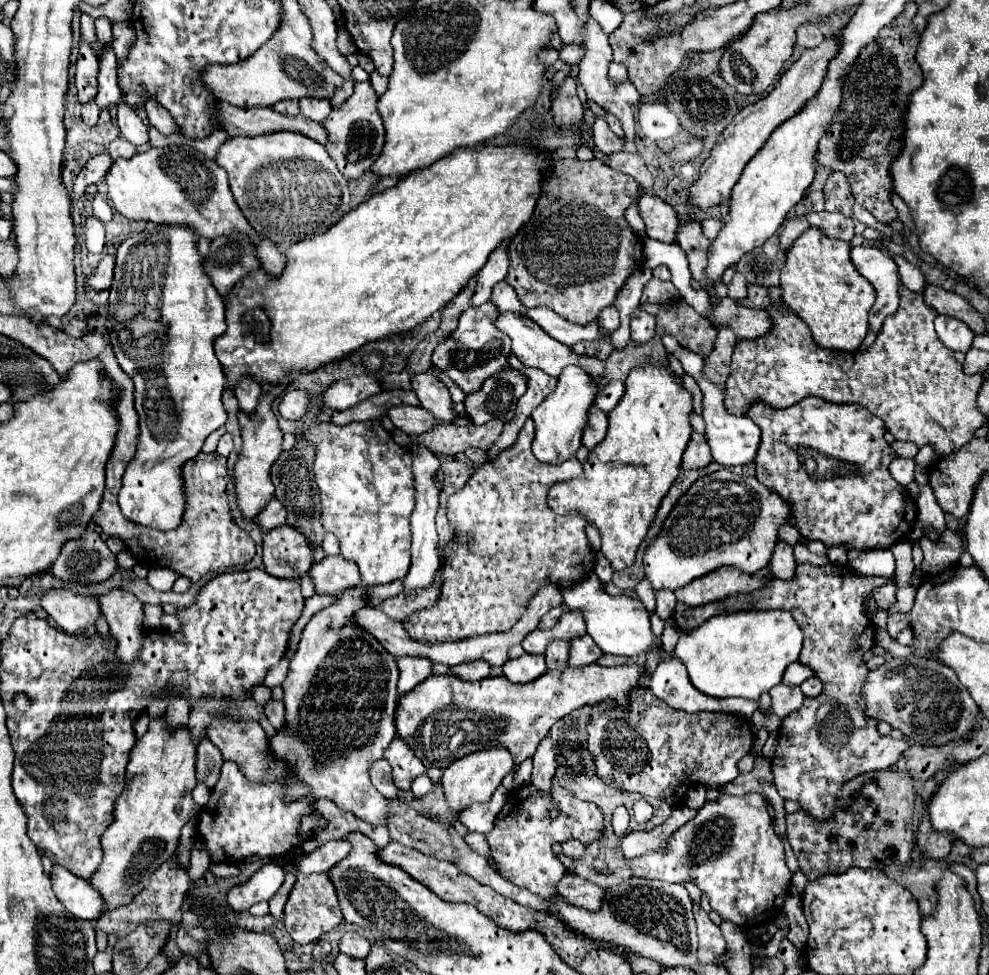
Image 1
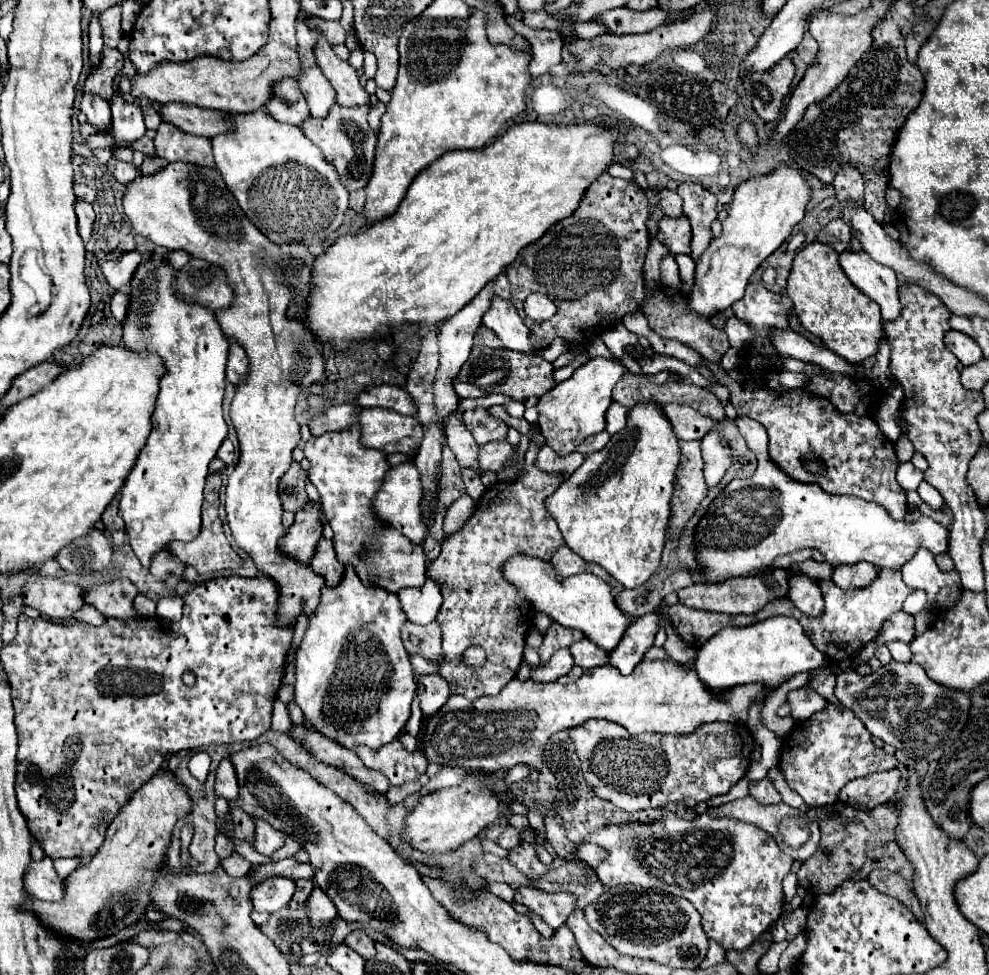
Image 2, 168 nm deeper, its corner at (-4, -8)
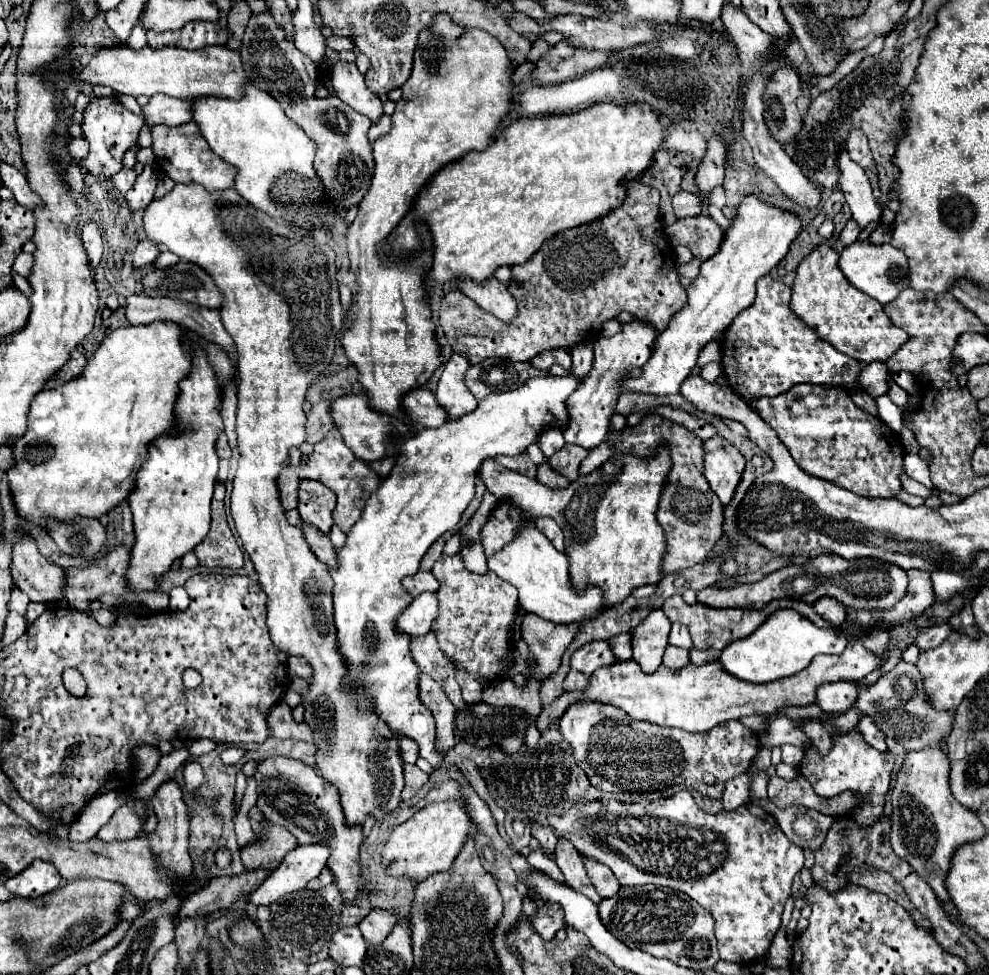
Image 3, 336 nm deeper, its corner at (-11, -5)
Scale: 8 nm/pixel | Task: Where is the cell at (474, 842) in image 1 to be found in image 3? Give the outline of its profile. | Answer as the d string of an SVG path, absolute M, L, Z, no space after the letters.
M543 905L533 917L531 917L531 925L533 929L545 939L545 941L551 941L555 937L555 933L565 927L563 923L563 911L557 907L557 905Z

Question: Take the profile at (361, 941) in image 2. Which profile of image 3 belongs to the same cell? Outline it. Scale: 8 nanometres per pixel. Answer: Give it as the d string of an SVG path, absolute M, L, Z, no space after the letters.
M373 909L361 923L359 929L365 937L365 941L379 945L385 941L385 937L391 933L391 929L397 925L397 913L393 911L383 911L383 909Z

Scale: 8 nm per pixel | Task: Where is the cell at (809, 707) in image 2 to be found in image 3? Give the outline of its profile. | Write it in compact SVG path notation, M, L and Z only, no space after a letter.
M853 681L825 683L817 689L817 705L825 713L845 713L857 701L859 685Z

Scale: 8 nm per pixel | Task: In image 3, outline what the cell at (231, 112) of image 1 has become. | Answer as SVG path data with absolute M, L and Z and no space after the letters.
M155 93L149 99L149 103L143 105L143 119L149 127L153 125L177 127L177 125L193 121L191 103L163 95L163 93Z

